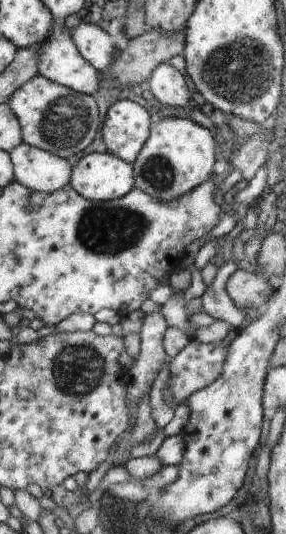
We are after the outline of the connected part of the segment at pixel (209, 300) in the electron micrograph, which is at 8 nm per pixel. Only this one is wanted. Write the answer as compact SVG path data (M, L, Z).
M229 260L217 271L213 282L201 296L201 306L203 312L212 316L215 321L226 322L239 332L251 323L231 300L224 287L230 274L235 272L237 268L236 263Z

